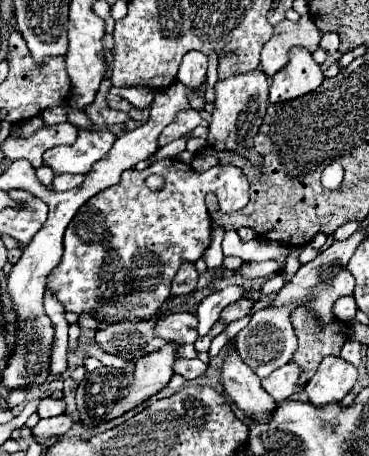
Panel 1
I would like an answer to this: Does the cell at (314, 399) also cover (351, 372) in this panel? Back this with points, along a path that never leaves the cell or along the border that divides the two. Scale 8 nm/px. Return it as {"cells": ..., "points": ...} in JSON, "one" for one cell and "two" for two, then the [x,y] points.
{"cells":"one","points":[[332,385]]}

